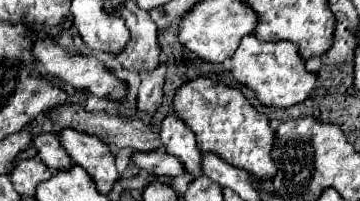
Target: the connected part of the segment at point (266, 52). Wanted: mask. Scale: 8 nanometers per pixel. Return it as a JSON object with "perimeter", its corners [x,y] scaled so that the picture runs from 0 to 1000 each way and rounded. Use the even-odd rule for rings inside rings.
{"perimeter":[[[681,174],[653,274],[642,284],[642,373],[681,433],[692,433],[725,522],[736,532],[814,532],[847,502],[875,433],[875,373],[847,343],[825,234],[803,204],[731,214],[708,174]]]}

